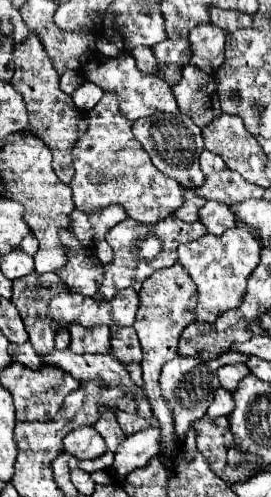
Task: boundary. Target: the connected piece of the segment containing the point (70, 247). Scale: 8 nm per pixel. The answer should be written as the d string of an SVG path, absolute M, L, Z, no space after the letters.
M61 229L59 237L61 237L61 245L65 249L65 255L67 255L67 263L65 263L65 267L61 267L55 273L69 287L69 291L93 297L93 293L97 293L97 289L103 283L103 273L105 273L103 265L97 261L93 251L85 249L73 237L73 233L69 229L65 229L65 231Z

